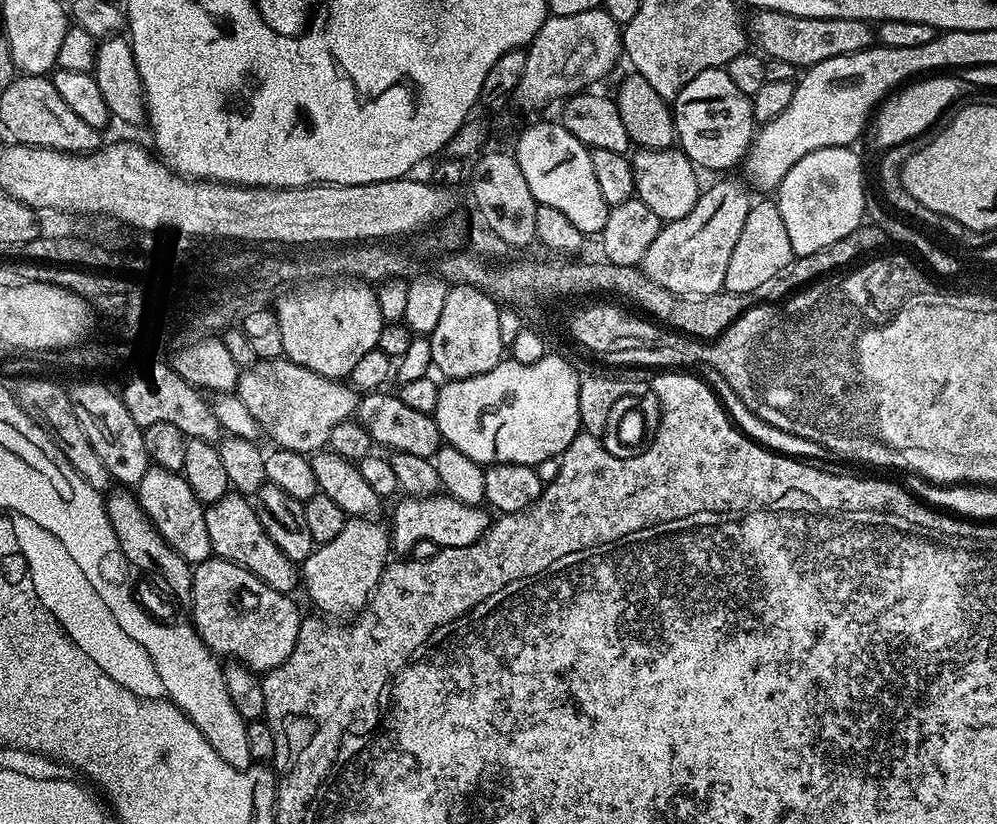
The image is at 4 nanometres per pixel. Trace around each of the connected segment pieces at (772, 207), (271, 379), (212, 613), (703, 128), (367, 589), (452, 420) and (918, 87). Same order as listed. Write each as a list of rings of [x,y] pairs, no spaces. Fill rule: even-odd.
[[[760,199],[753,203],[750,214],[746,214],[742,234],[739,235],[733,252],[730,253],[730,263],[726,266],[723,291],[746,294],[750,290],[758,290],[758,286],[762,286],[768,279],[792,267],[794,257],[786,231],[786,222],[782,222],[782,210],[776,205],[775,199]]]
[[[287,358],[257,359],[255,364],[241,371],[240,380],[234,391],[240,397],[242,406],[246,406],[250,414],[254,414],[261,429],[272,438],[273,445],[305,454],[321,451],[327,445],[334,426],[338,426],[338,422],[349,419],[355,413],[358,403],[357,389],[353,388],[351,383],[340,378],[323,376],[314,370],[306,370],[306,366],[298,366]]]
[[[209,558],[202,563],[195,565],[192,570],[192,599],[190,607],[192,607],[192,617],[190,623],[196,629],[197,634],[202,638],[202,642],[206,642],[206,646],[218,658],[227,658],[229,661],[237,664],[244,664],[251,672],[263,674],[274,670],[278,666],[282,666],[282,662],[286,662],[286,658],[290,658],[290,650],[294,650],[294,646],[298,642],[298,630],[300,629],[300,622],[302,619],[302,611],[298,605],[292,601],[293,597],[286,592],[279,592],[270,586],[266,586],[266,582],[262,582],[262,578],[258,578],[254,574],[250,574],[250,570],[246,570],[242,566],[238,566],[229,560],[222,560],[219,558]]]
[[[724,68],[702,70],[698,78],[682,86],[682,94],[671,101],[672,121],[676,127],[676,144],[691,158],[697,169],[720,172],[743,161],[754,139],[752,101],[734,82]]]
[[[376,518],[345,519],[342,530],[330,542],[313,547],[312,553],[302,561],[302,588],[308,591],[317,613],[325,617],[352,616],[365,611],[372,592],[384,573],[390,557],[390,532]]]
[[[546,354],[542,358],[538,358],[538,362],[534,362],[533,364],[523,364],[517,360],[505,358],[500,361],[498,366],[494,366],[494,370],[486,370],[486,374],[478,374],[474,378],[448,380],[447,382],[441,383],[438,406],[434,413],[436,425],[440,431],[443,443],[462,450],[462,454],[466,454],[466,458],[470,458],[482,466],[491,466],[493,464],[530,464],[535,466],[546,462],[546,458],[559,458],[568,449],[570,442],[574,442],[576,433],[581,431],[580,415],[578,414],[578,390],[580,389],[580,382],[581,377],[579,375],[576,376],[571,362],[563,360],[560,356]]]
[[[934,74],[926,76],[891,93],[875,113],[870,136],[878,150],[892,148],[931,129],[942,112],[954,101],[968,95],[976,94],[977,87],[958,74]]]

